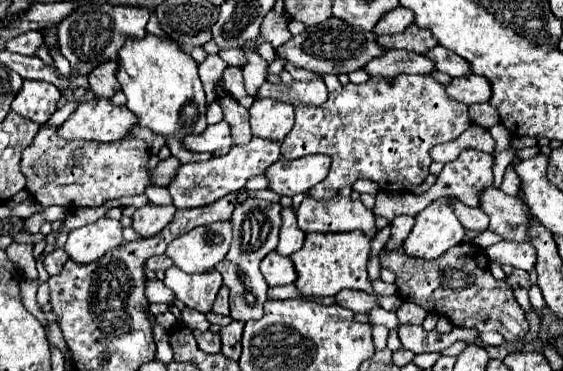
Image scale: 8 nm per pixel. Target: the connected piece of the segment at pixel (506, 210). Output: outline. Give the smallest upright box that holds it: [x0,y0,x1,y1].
[481,187,529,241]

